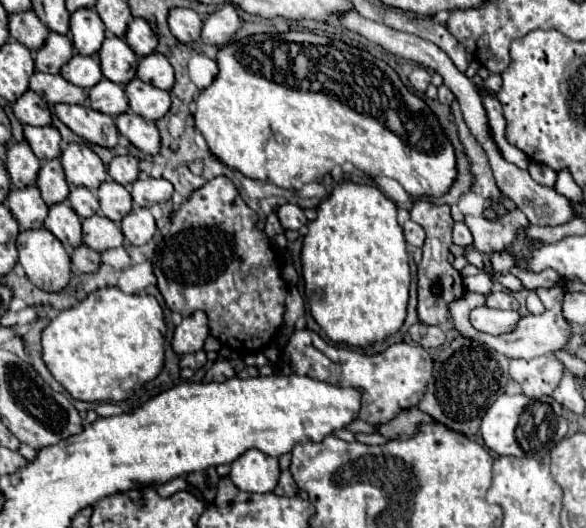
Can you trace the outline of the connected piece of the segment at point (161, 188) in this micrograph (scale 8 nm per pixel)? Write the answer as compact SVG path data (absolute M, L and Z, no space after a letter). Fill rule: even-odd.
M152 177L136 179L130 187L130 195L132 195L134 203L140 205L140 207L150 207L154 203L166 201L166 199L170 199L172 191L174 191L174 187L172 187L170 181L152 179Z

